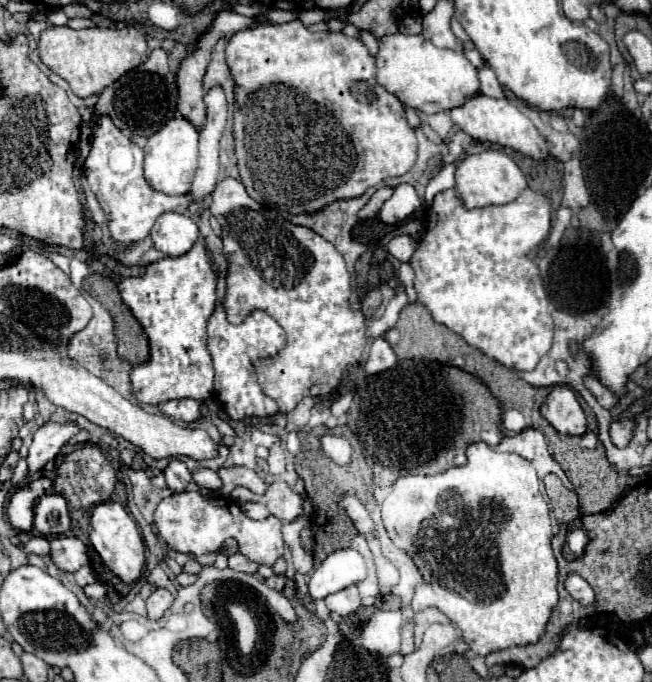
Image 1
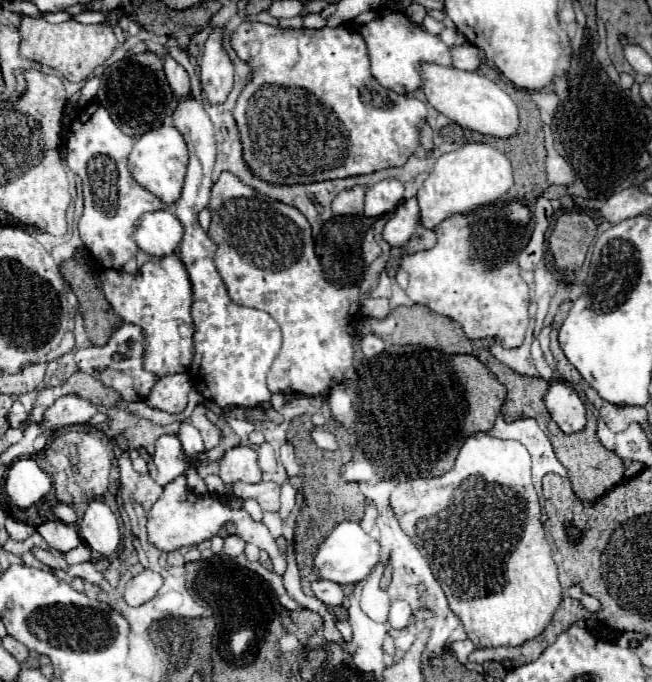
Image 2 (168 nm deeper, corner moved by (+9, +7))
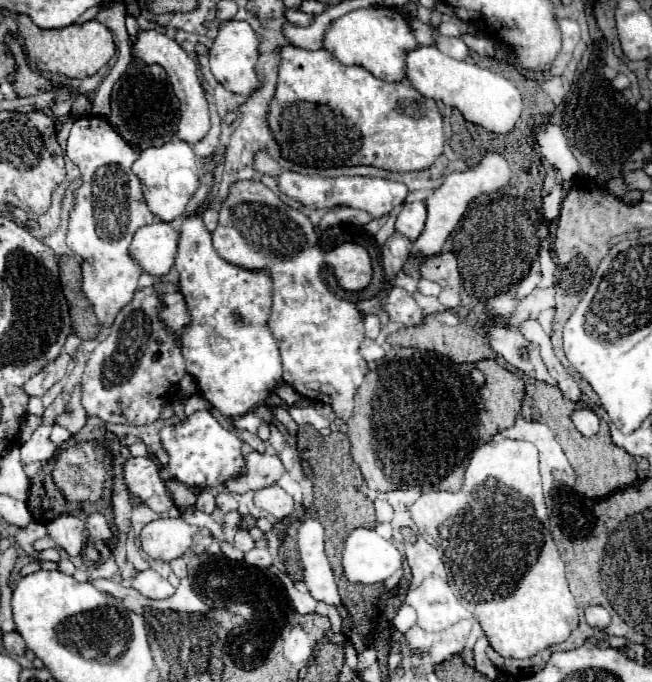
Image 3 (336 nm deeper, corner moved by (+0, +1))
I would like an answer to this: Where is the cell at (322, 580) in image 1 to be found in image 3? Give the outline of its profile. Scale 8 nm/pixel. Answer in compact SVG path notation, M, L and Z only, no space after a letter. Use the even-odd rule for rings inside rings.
M356 528L344 546L342 566L350 582L376 584L402 568L402 552L368 528Z

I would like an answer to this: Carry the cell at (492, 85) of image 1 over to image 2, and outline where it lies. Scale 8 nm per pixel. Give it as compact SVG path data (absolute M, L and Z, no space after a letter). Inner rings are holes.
M461 46L461 48L451 48L453 54L453 64L455 68L467 70L467 72L477 72L483 64L481 54L475 46Z

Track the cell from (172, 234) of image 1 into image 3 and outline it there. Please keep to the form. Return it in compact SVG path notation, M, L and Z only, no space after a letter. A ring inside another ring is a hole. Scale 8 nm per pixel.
M154 222L136 230L130 244L130 256L150 276L164 276L174 266L178 232L168 222Z

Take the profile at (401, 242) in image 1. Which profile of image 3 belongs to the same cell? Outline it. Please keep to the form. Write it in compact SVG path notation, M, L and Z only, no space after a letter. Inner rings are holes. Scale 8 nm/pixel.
M424 202L404 204L396 218L396 232L406 236L408 240L416 240L426 224L426 206Z

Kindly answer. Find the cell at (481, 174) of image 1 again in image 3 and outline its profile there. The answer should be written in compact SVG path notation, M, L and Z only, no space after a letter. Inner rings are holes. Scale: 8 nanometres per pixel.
M486 154L480 160L478 166L472 166L472 168L466 168L462 172L452 172L452 174L444 176L442 186L438 190L434 190L432 196L426 200L428 220L426 220L426 226L424 226L422 234L412 244L412 248L414 248L412 256L430 258L430 256L440 254L446 238L450 236L450 232L456 228L456 224L460 222L462 214L466 212L468 202L472 202L480 194L496 192L496 190L504 188L508 182L510 182L510 166L500 154Z

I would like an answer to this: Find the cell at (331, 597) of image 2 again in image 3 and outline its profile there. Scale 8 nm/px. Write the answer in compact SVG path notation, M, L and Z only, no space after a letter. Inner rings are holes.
M306 520L298 530L300 560L304 566L304 584L314 600L338 606L340 596L334 572L324 552L324 528L318 520Z

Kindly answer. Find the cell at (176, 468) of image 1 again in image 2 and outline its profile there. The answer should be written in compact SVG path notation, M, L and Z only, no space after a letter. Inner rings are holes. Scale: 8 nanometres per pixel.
M171 434L161 436L155 444L153 460L147 466L149 466L149 476L161 486L181 476L185 472L185 454L181 450L179 438Z

